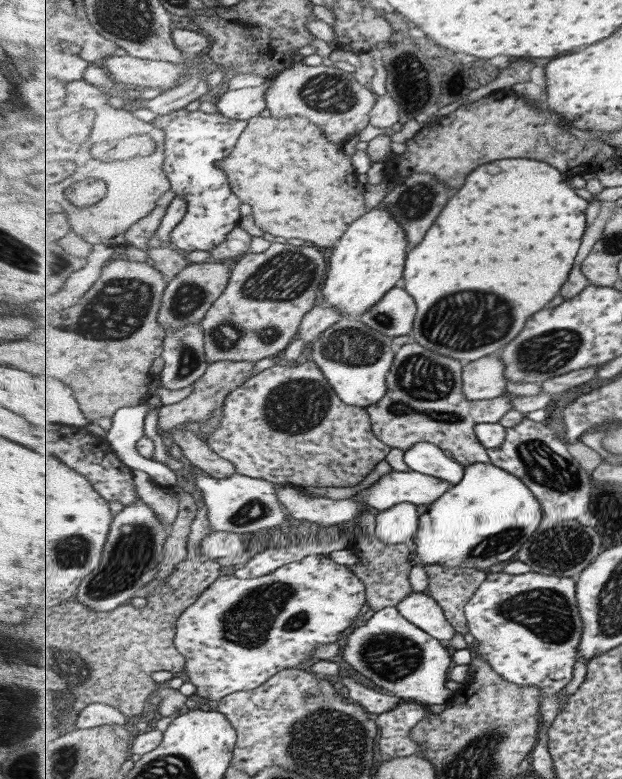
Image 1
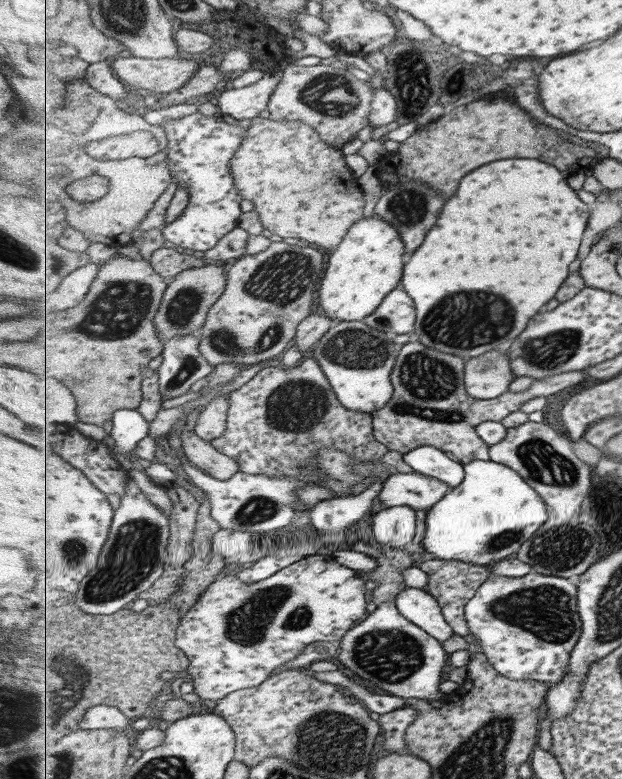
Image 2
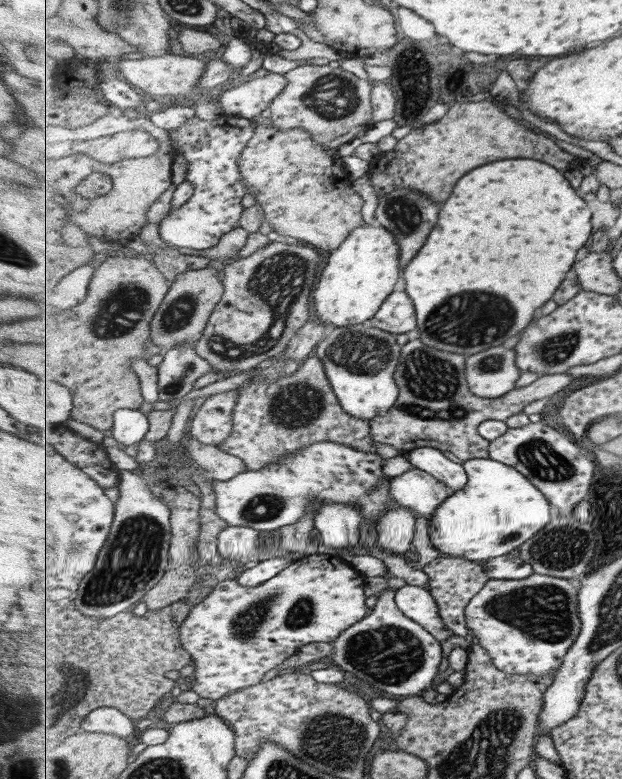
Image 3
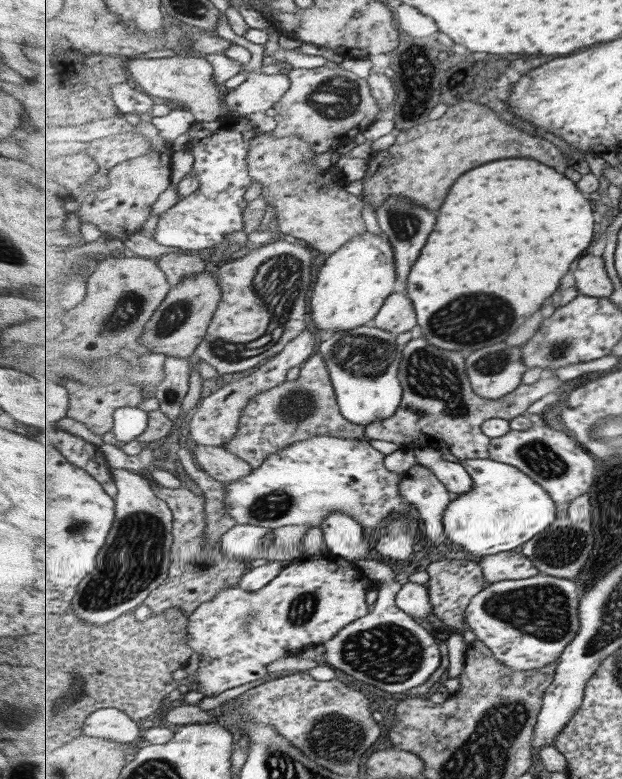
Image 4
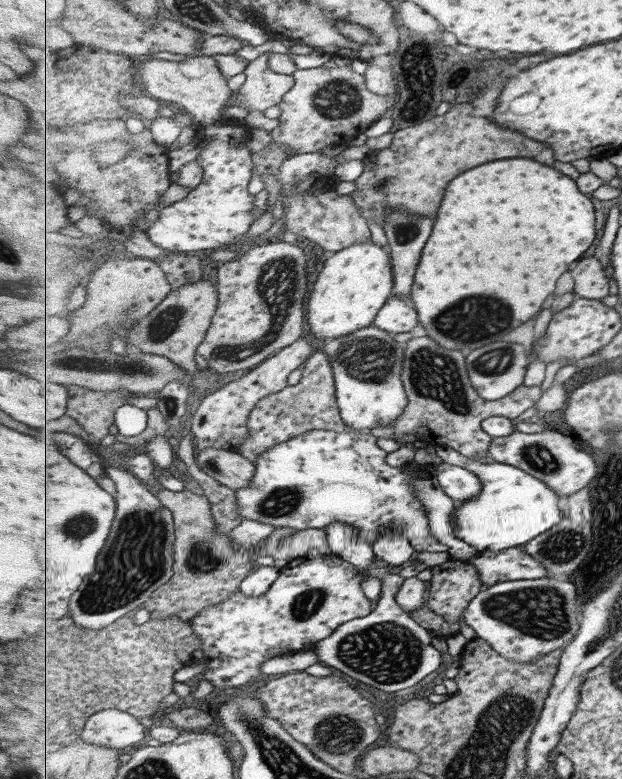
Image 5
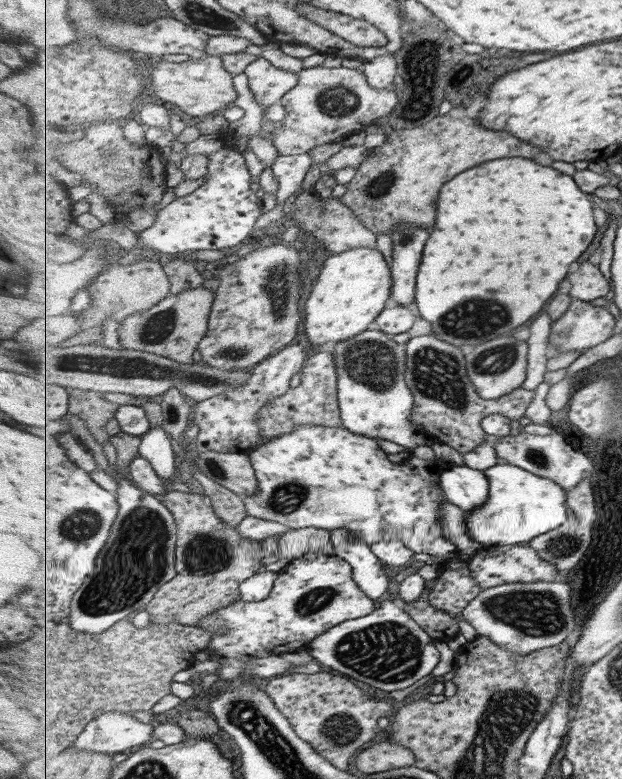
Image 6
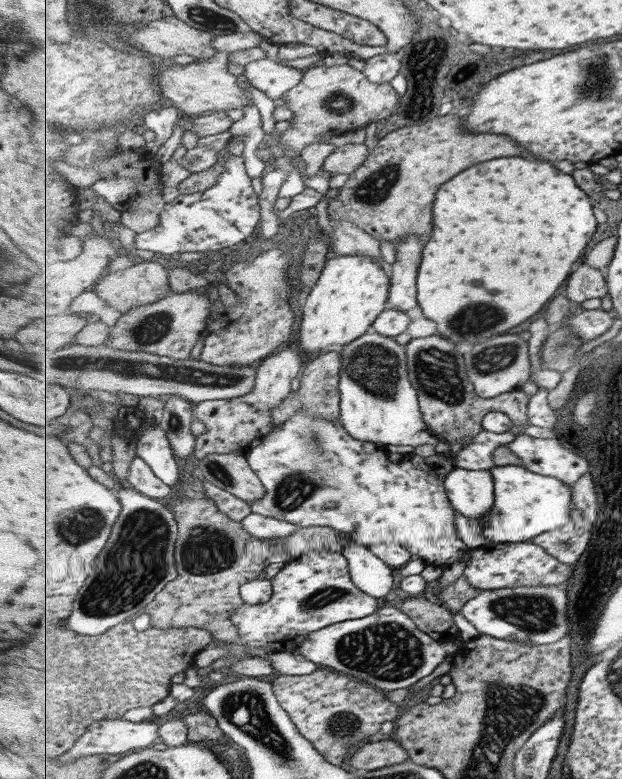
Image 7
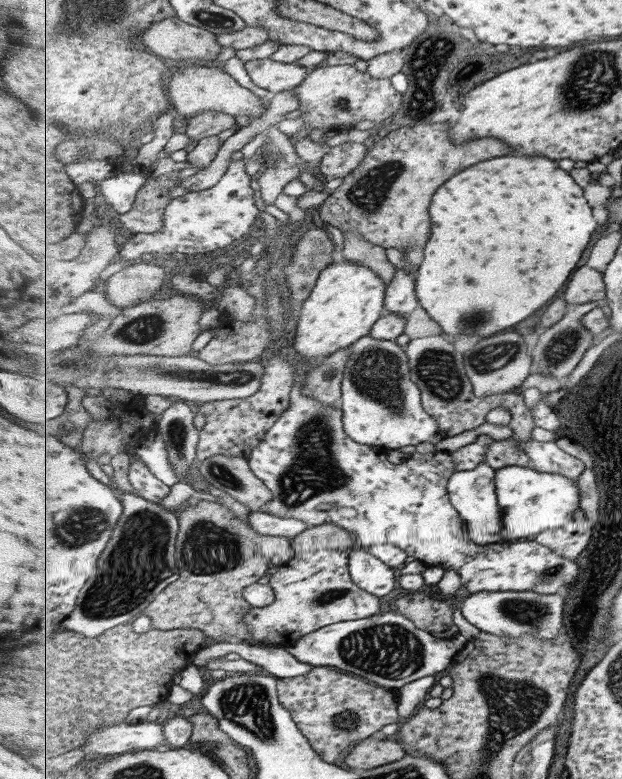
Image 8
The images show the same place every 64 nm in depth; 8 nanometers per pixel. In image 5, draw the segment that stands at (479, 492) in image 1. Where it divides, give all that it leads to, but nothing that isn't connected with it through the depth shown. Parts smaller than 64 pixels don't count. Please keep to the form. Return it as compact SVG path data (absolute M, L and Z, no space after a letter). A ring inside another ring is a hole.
M437 445L436 448L436 455L442 462L465 467L477 473L483 481L483 492L471 502L457 503L457 510L453 512L453 529L457 537L477 548L480 553L487 549L500 551L522 547L563 520L559 493L535 475L509 463L495 461L493 464L483 464L451 447Z

